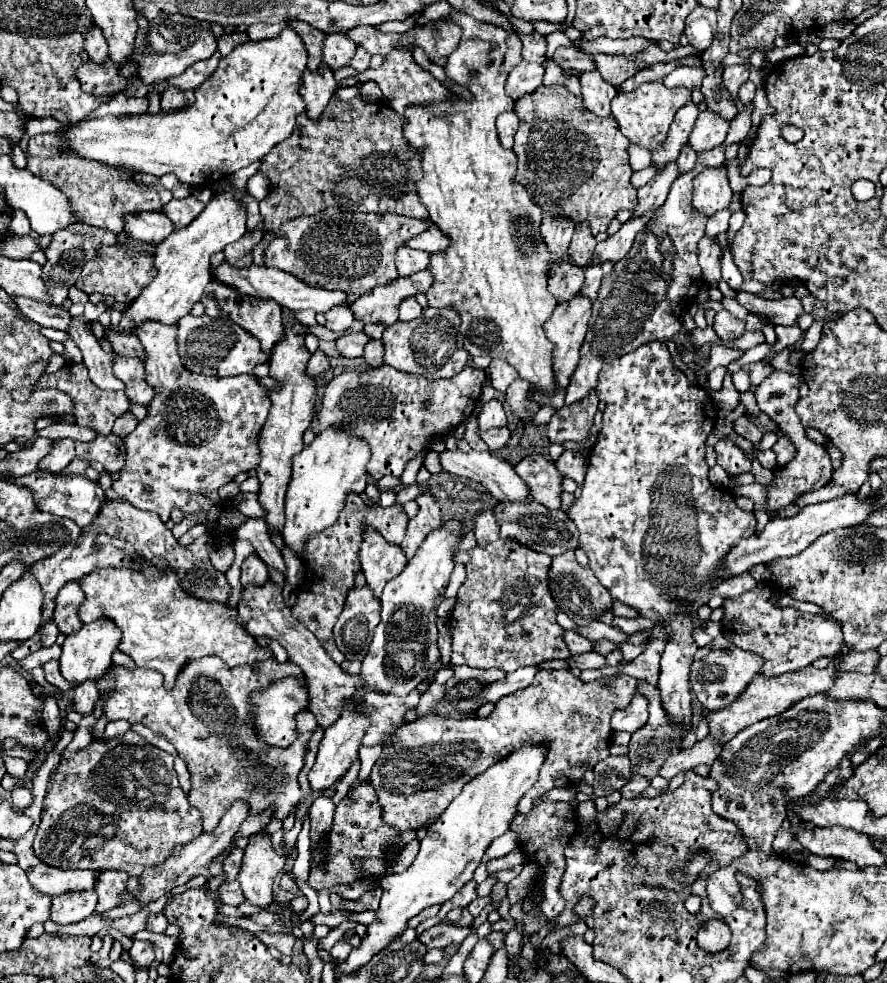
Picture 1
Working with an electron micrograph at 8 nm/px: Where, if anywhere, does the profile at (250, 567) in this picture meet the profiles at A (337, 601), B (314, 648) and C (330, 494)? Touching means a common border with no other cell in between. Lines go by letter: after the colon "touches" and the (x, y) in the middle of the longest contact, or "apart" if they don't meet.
A: apart
B: touches (256, 584)
C: apart

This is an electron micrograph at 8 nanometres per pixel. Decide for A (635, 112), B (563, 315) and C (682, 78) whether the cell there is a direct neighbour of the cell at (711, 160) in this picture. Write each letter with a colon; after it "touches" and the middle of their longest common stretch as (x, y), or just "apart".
A: apart
B: touches (581, 345)
C: apart

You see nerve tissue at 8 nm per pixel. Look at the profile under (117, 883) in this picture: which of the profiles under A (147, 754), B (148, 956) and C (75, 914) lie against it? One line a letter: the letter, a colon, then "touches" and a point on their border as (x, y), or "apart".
A: touches (115, 868)
B: apart
C: touches (97, 900)

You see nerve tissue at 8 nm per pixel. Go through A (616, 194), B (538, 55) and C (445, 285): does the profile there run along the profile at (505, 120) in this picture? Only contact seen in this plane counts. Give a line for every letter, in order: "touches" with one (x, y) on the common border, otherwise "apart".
A: touches (517, 128)
B: apart
C: touches (497, 131)

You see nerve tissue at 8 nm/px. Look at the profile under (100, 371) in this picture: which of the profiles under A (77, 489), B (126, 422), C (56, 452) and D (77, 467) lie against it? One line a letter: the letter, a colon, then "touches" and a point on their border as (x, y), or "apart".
A: apart
B: apart
C: apart
D: apart

